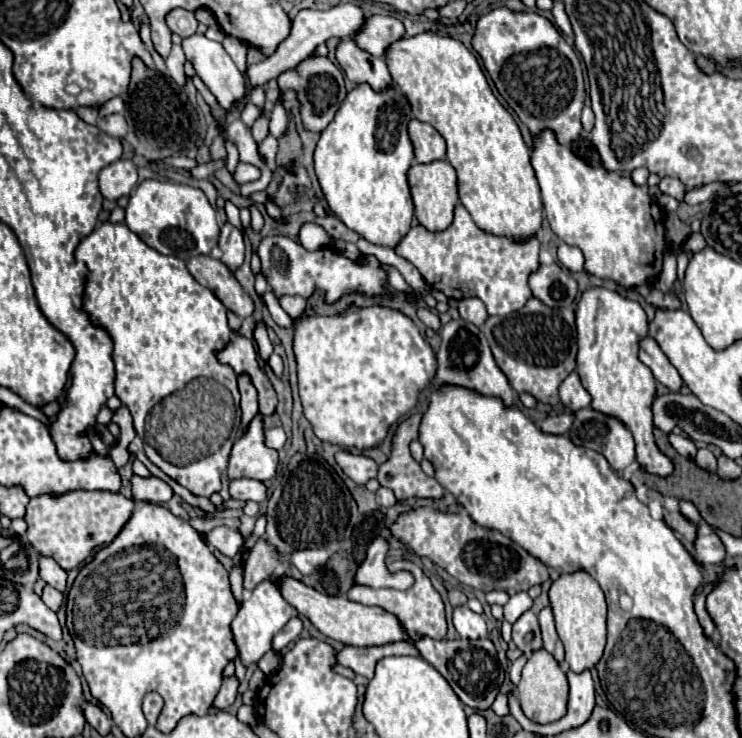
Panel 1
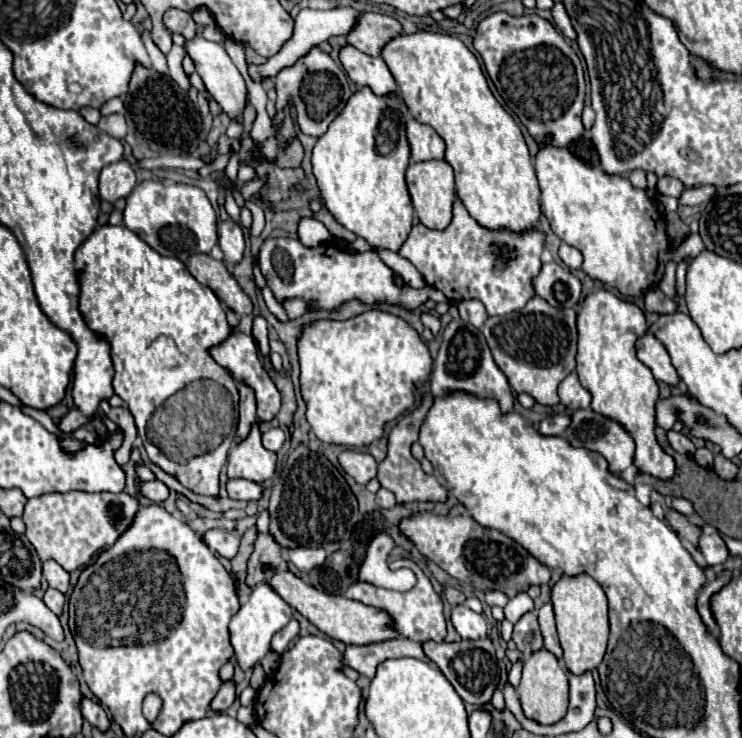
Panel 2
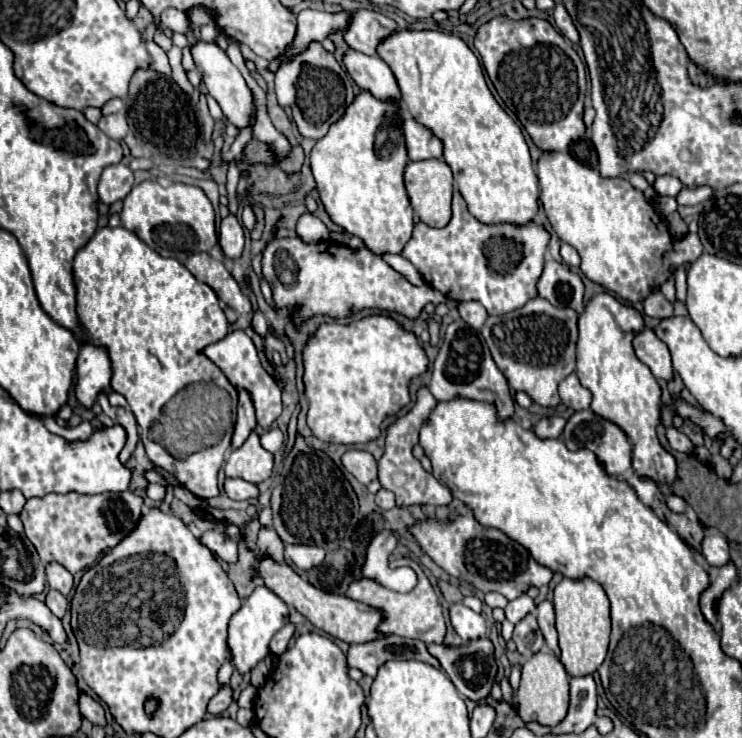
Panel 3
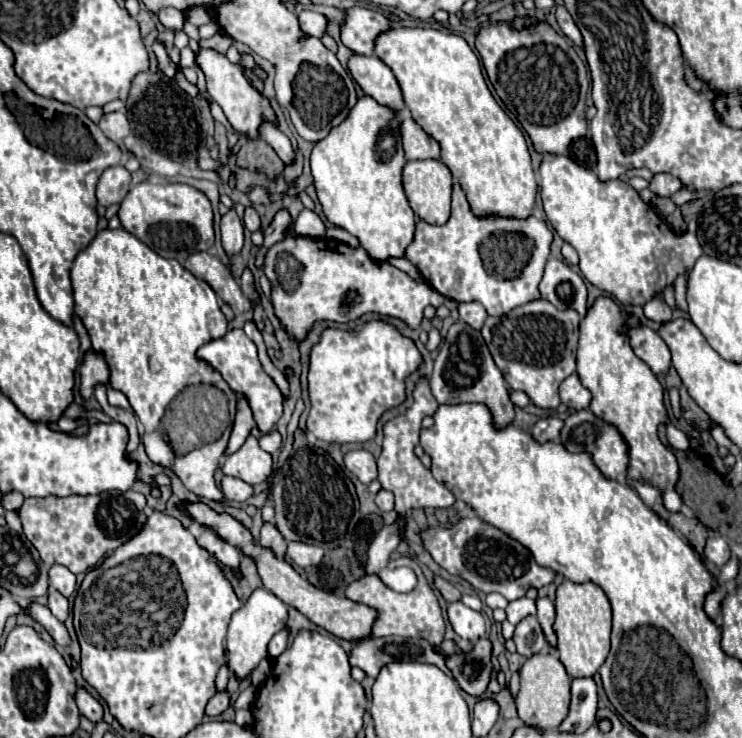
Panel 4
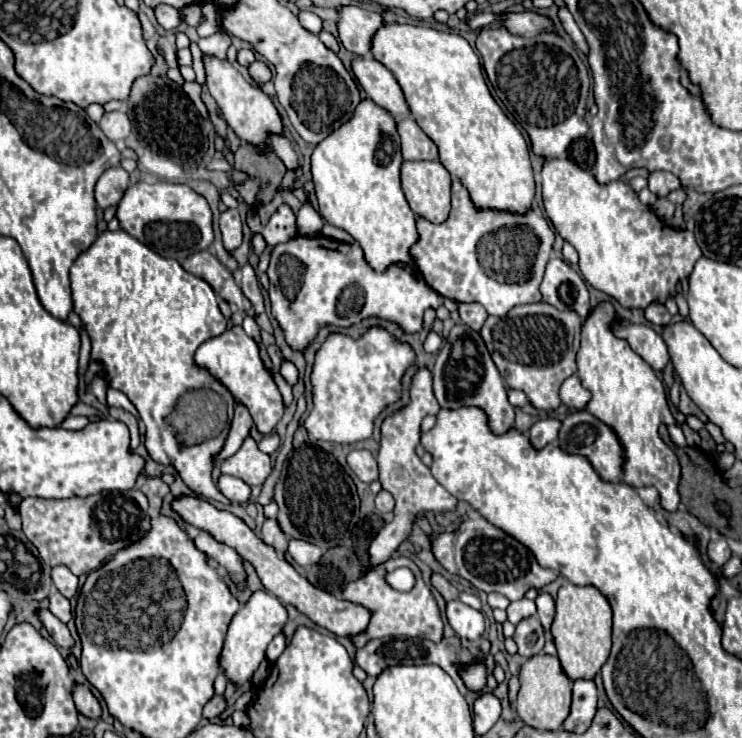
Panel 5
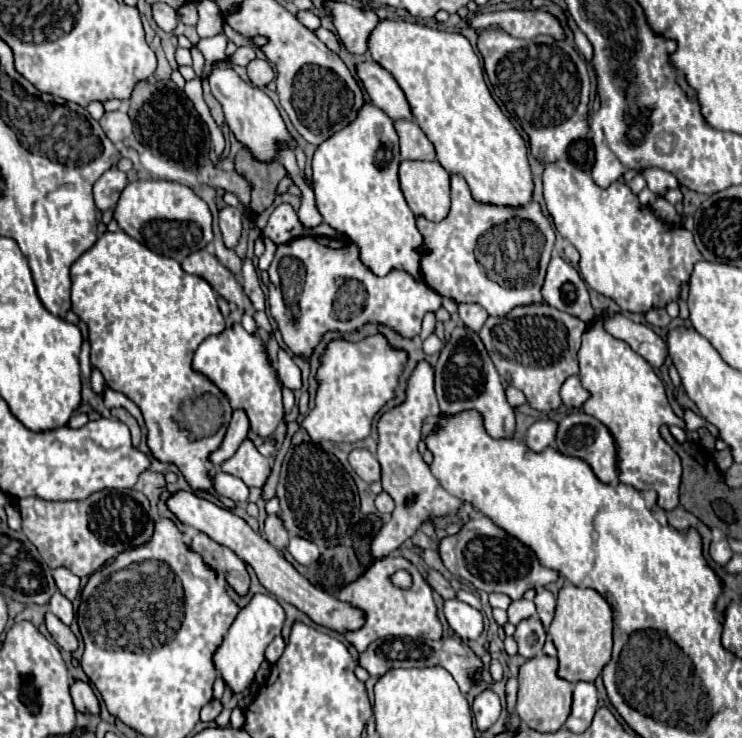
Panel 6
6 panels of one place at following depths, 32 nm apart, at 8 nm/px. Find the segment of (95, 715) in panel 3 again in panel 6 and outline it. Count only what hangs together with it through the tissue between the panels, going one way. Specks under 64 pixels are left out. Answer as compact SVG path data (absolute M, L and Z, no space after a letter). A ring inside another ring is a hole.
M74 680L70 692L72 692L72 700L74 700L74 706L76 706L78 712L84 712L84 714L100 714L100 706L98 706L98 700L96 700L90 684Z

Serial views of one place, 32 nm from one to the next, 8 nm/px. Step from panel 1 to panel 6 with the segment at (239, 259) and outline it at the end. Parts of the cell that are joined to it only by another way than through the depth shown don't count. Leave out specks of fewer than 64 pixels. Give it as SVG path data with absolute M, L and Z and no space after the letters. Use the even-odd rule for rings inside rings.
M226 206L220 210L220 232L224 238L224 244L228 248L234 248L240 242L242 236L242 212L238 208Z

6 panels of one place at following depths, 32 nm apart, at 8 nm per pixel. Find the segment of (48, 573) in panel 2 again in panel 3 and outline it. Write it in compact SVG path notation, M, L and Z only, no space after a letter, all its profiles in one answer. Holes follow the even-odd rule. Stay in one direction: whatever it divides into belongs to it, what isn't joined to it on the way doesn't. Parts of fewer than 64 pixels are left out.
M58 562L46 564L46 580L48 580L50 588L62 592L64 596L68 596L72 592L72 574Z

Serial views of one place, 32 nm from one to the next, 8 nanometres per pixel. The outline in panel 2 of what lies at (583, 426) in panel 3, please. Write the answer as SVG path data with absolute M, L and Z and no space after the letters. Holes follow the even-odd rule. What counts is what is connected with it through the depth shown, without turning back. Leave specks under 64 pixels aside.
M592 408L576 410L572 414L572 424L564 432L564 438L572 446L584 446L602 454L614 474L620 474L634 462L632 436L616 420L610 420Z

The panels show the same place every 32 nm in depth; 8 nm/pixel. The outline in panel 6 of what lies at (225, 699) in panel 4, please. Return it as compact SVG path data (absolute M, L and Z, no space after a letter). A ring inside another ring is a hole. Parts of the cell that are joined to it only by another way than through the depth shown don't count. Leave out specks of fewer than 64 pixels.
M212 698L204 708L202 708L202 714L200 714L200 718L204 720L204 722L212 722L220 712L222 712L222 702L218 700L218 698Z

